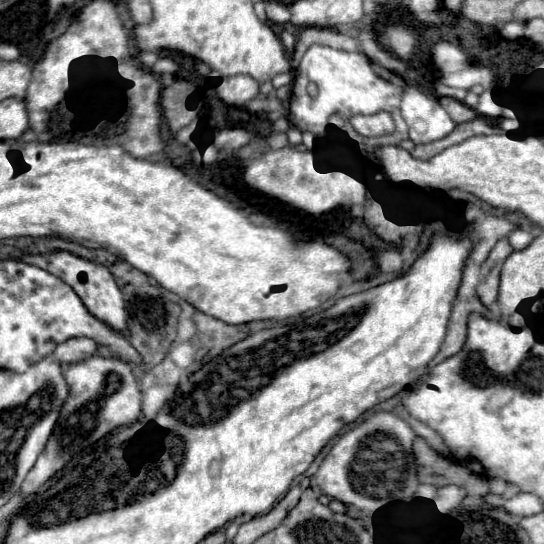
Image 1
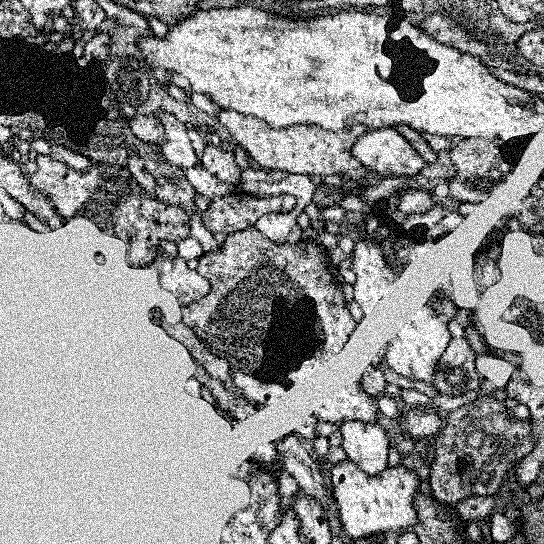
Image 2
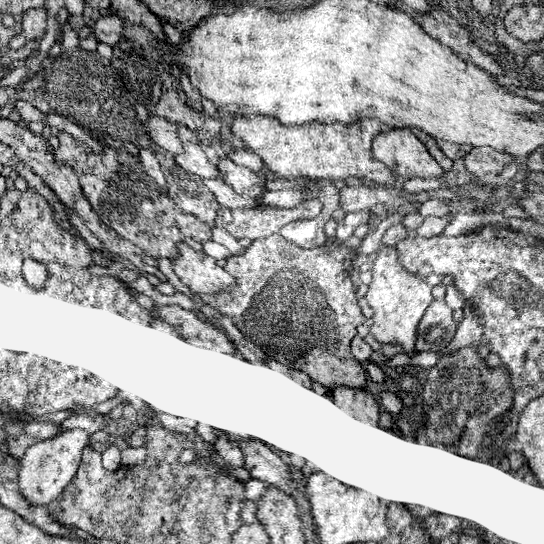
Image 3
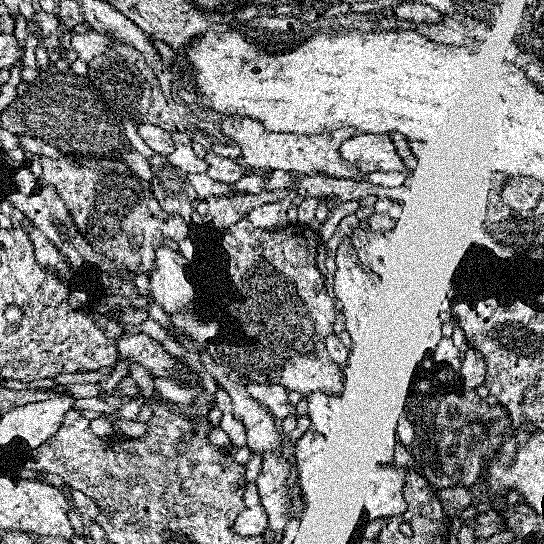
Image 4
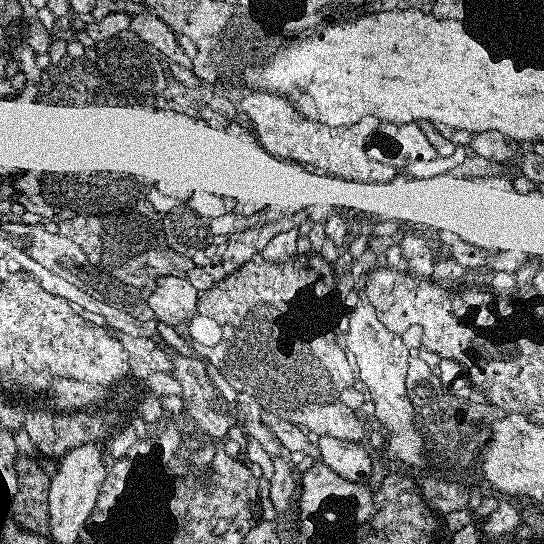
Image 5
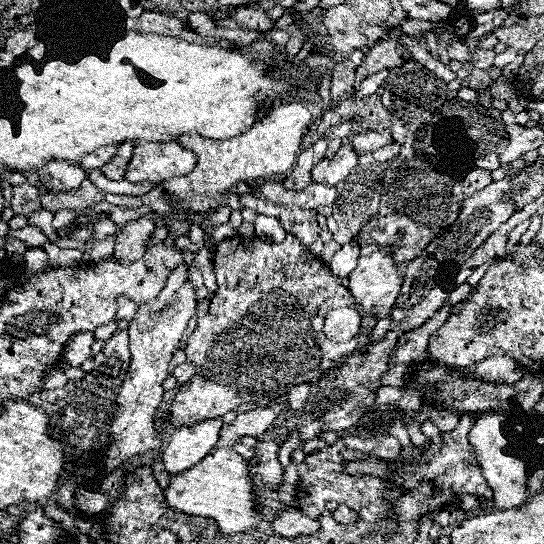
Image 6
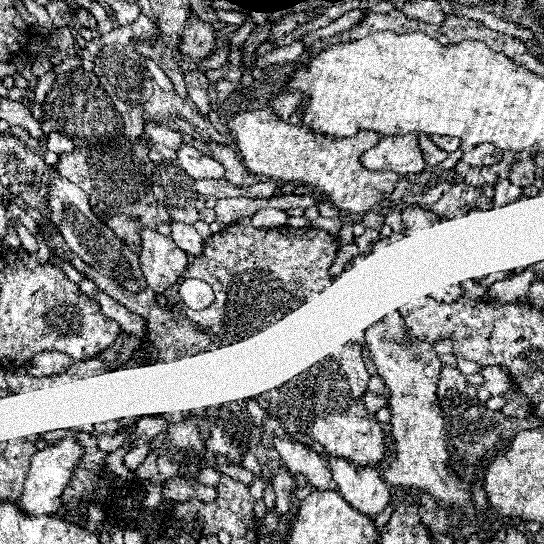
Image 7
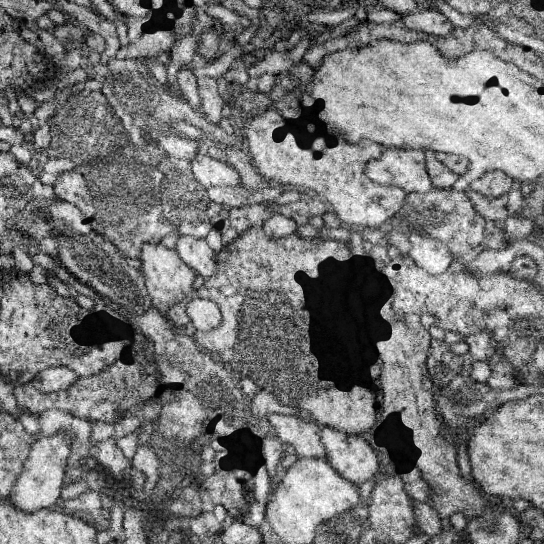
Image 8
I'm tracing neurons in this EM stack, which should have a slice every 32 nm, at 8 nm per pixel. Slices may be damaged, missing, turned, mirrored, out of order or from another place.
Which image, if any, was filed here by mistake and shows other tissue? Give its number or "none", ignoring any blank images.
1

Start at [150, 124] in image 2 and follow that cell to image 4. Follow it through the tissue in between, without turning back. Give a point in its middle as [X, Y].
[159, 140]

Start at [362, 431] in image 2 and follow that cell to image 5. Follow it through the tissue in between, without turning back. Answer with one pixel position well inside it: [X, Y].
[349, 458]

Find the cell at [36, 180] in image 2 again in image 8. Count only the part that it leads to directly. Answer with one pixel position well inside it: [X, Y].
[121, 196]

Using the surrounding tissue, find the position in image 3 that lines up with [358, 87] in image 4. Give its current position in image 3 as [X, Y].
[369, 65]

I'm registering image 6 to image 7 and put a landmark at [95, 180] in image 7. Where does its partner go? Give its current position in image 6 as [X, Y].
[450, 190]

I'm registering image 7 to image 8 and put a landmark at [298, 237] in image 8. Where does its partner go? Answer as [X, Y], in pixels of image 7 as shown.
[287, 227]

